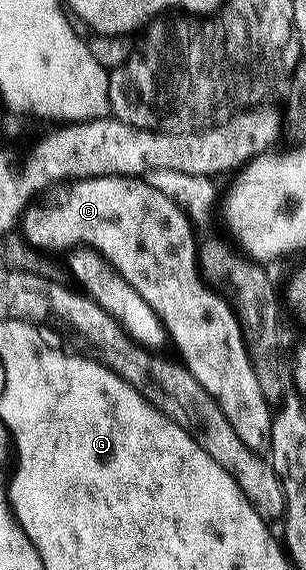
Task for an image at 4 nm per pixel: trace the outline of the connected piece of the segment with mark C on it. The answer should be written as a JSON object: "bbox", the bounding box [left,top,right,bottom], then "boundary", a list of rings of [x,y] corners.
{"bbox":[20,176,272,452],"boundary":[[[104,176],[103,178],[67,180],[61,184],[51,185],[49,189],[41,195],[41,198],[42,203],[40,203],[39,206],[37,206],[37,204],[31,204],[22,211],[20,234],[22,238],[25,239],[27,246],[38,252],[45,252],[44,250],[70,250],[73,246],[88,246],[84,248],[89,248],[93,253],[102,255],[102,257],[109,262],[110,267],[120,275],[123,283],[125,283],[127,287],[130,285],[131,288],[154,309],[151,310],[153,317],[159,318],[160,321],[162,321],[162,325],[166,328],[169,341],[171,343],[175,342],[175,344],[178,345],[178,350],[182,353],[183,358],[181,358],[181,361],[184,363],[186,369],[189,370],[190,375],[208,392],[208,396],[212,396],[216,400],[216,404],[224,412],[228,424],[232,424],[232,429],[236,431],[236,436],[240,436],[240,440],[244,440],[244,444],[248,444],[250,450],[259,452],[265,451],[270,444],[272,406],[264,396],[264,392],[260,392],[260,380],[256,380],[256,372],[250,363],[250,357],[246,351],[246,343],[242,341],[242,326],[238,323],[234,309],[230,307],[229,302],[226,301],[225,297],[223,297],[219,291],[215,290],[213,286],[207,283],[206,279],[202,276],[202,271],[198,268],[198,248],[192,228],[194,226],[186,210],[138,176]]]}

